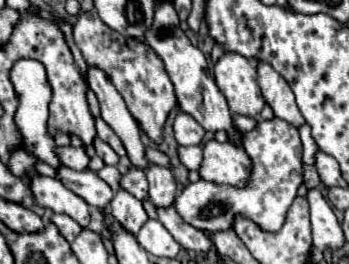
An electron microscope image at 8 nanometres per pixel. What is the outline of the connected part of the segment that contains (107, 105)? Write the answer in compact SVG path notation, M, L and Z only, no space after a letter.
M87 66L87 84L99 100L101 118L113 128L113 132L125 144L131 164L137 168L145 168L147 160L145 160L145 146L139 138L139 126L129 114L125 100L121 98L113 82L107 78L107 74L101 68Z

